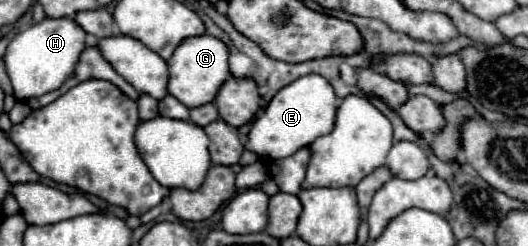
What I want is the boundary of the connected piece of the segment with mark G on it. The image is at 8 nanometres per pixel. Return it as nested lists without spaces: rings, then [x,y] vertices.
[[[209,34],[203,36],[191,36],[185,38],[173,52],[173,56],[167,60],[169,66],[169,84],[167,90],[171,96],[175,96],[179,102],[183,102],[187,108],[197,108],[215,98],[219,92],[219,86],[231,76],[229,72],[229,50],[227,46]]]

